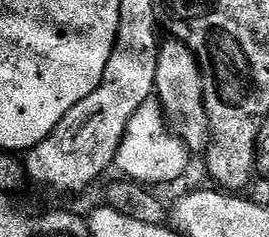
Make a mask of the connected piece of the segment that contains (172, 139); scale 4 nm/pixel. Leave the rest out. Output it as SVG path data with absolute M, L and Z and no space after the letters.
M151 99L142 104L129 120L114 165L123 172L121 174L125 178L148 187L158 187L154 185L174 183L185 173L190 161L188 156L188 148L170 132L161 105Z

